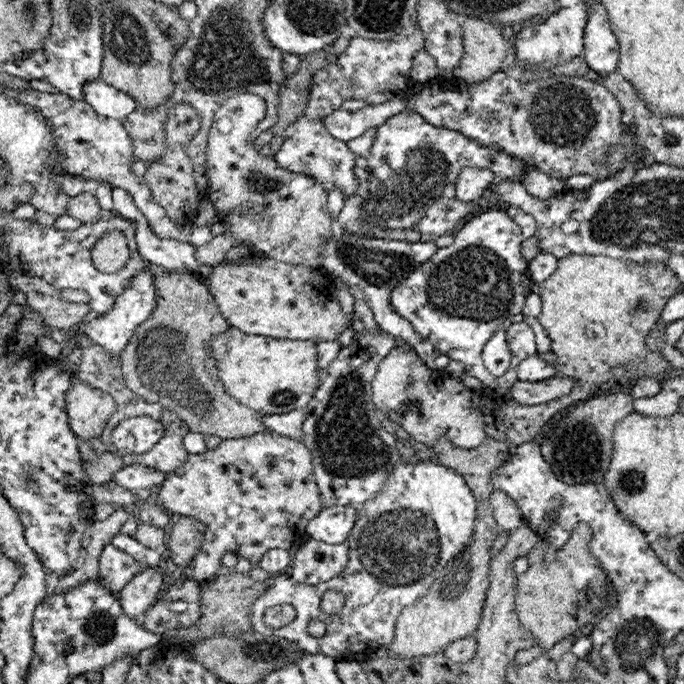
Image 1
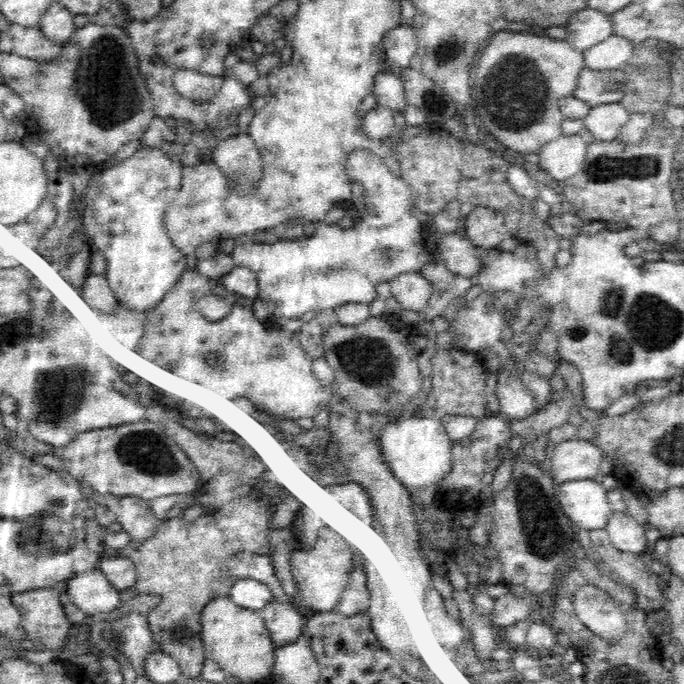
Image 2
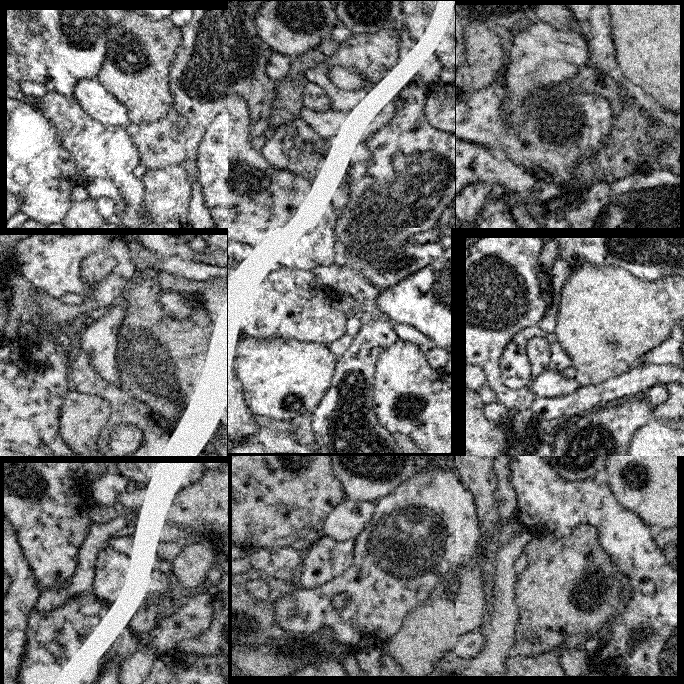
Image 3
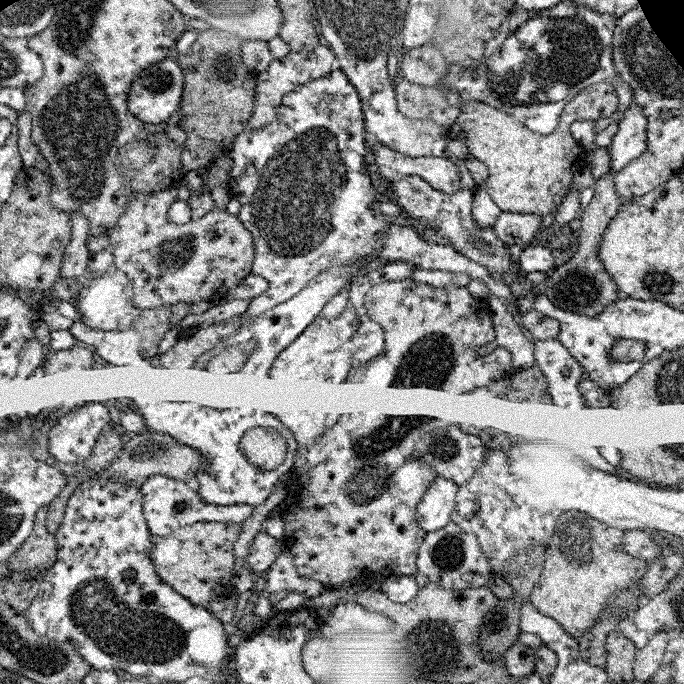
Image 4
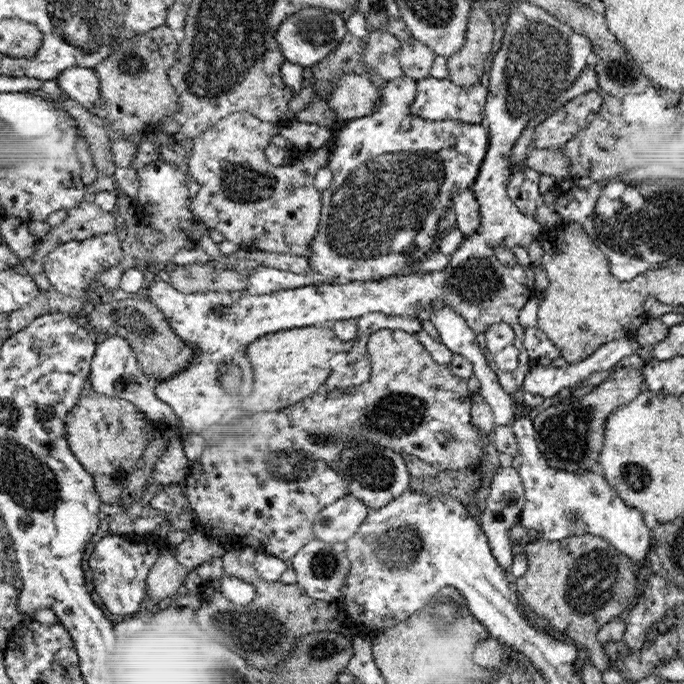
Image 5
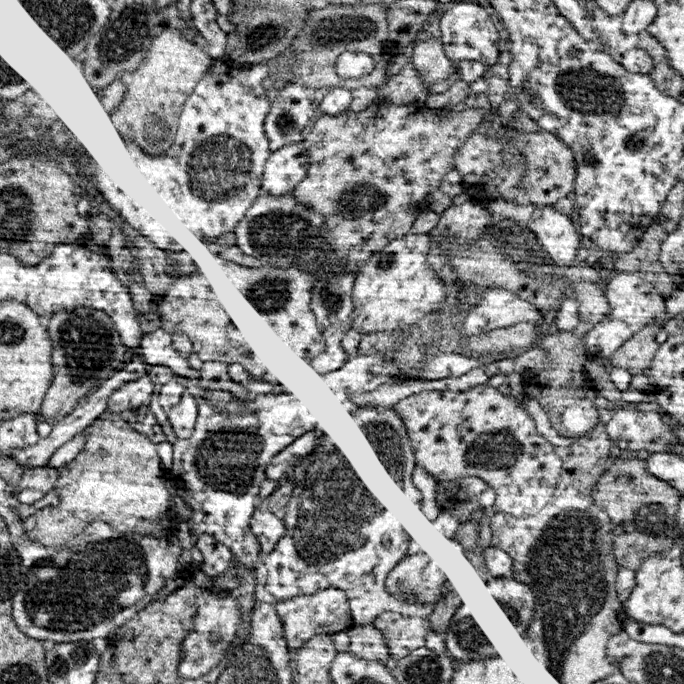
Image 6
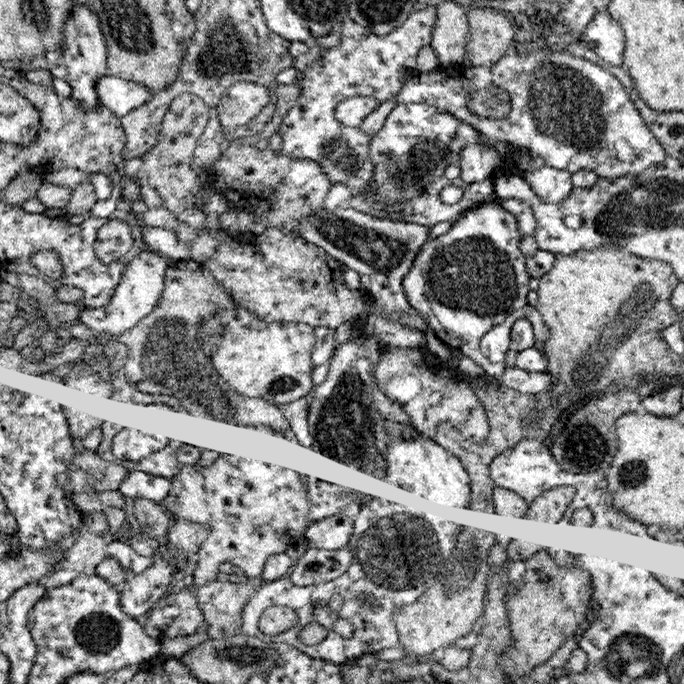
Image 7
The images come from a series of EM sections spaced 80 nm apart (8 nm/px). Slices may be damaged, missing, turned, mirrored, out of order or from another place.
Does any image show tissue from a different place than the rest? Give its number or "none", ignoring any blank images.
2

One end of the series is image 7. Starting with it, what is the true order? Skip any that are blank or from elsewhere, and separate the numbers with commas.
7, 1, 3, 6, 5, 4

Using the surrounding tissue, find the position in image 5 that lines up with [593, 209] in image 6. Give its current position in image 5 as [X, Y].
[68, 369]

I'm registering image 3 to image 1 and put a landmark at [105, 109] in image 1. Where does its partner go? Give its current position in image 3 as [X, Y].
[104, 114]

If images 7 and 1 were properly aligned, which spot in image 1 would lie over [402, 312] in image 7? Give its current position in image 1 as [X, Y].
[398, 325]

